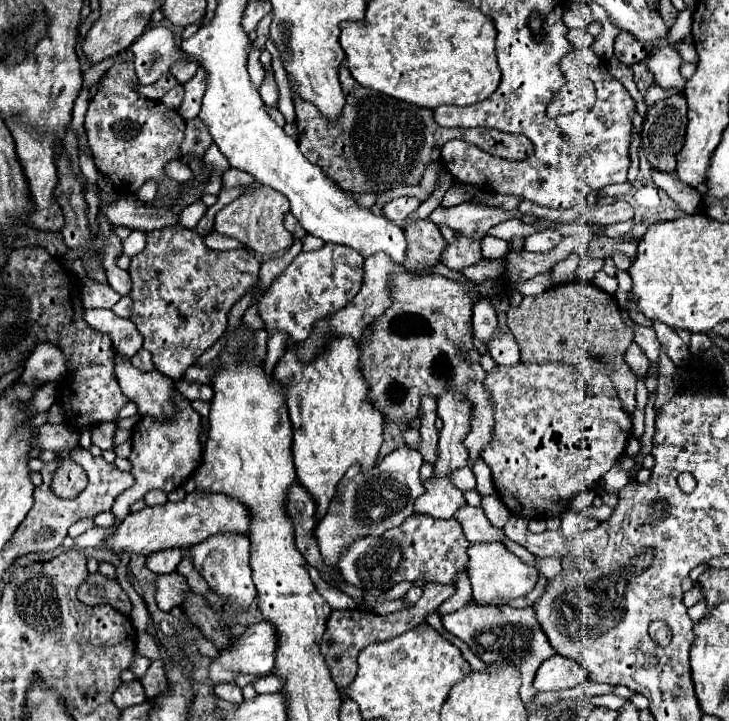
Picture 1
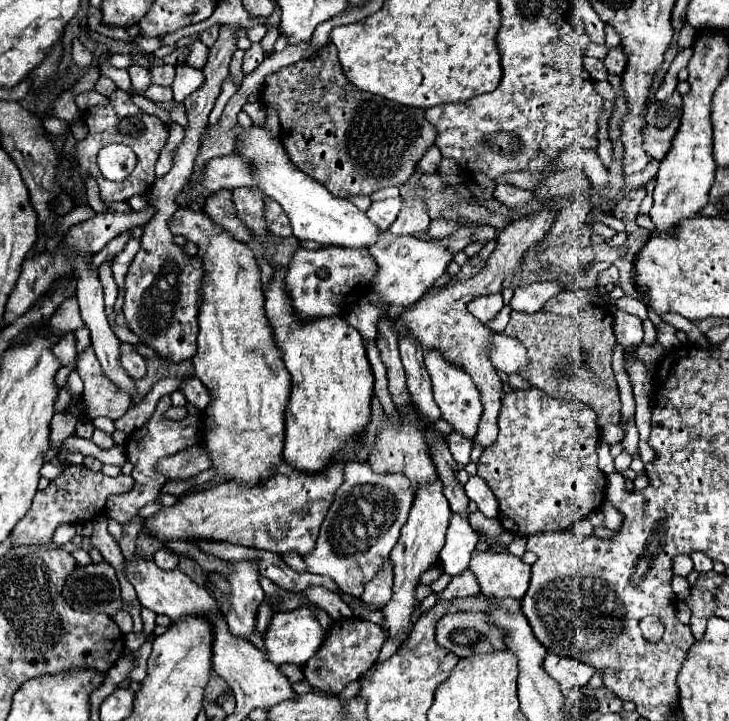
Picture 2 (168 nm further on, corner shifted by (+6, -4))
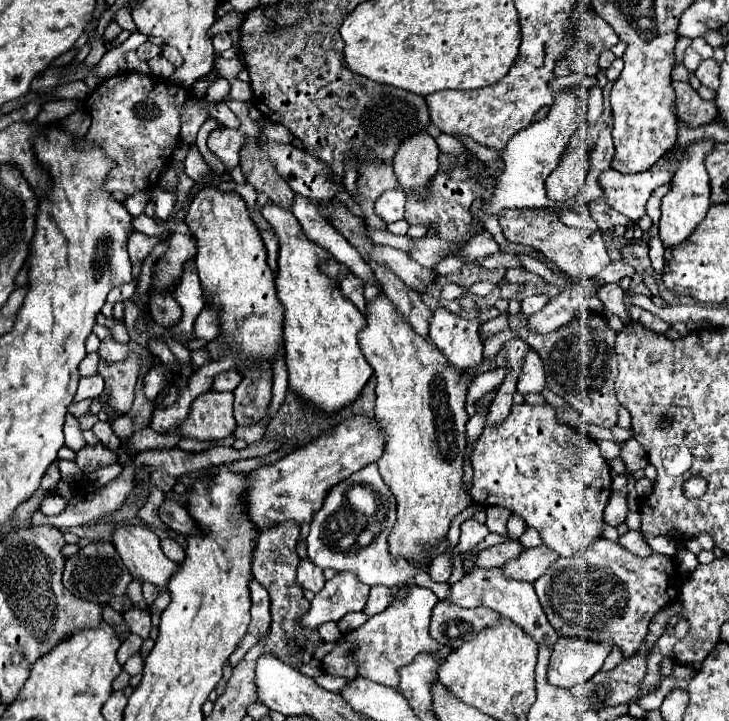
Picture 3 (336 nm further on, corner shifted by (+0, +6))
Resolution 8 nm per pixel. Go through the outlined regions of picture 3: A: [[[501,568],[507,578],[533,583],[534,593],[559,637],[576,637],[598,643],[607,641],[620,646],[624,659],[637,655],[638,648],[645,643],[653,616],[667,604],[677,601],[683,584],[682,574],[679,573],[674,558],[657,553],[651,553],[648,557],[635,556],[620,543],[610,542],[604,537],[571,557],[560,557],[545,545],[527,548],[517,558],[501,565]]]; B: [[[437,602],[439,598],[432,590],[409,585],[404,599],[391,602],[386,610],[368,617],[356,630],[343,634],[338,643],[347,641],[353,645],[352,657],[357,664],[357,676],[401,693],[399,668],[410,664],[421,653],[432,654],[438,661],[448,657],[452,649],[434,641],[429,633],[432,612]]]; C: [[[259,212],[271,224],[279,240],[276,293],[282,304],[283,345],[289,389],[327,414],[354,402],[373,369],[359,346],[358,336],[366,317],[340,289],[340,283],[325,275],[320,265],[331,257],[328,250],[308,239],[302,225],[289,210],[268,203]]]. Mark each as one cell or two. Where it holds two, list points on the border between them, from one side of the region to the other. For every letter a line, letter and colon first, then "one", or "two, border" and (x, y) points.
A: two, border (560, 558), (546, 571), (532, 582)
B: one
C: one

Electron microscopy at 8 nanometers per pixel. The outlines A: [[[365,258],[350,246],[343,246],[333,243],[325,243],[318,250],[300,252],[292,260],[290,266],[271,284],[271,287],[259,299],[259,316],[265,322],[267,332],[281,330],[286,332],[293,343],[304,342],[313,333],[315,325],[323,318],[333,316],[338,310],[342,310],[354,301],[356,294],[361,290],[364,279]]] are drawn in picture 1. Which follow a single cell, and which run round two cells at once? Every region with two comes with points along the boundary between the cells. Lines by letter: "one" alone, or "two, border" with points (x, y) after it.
A: one

